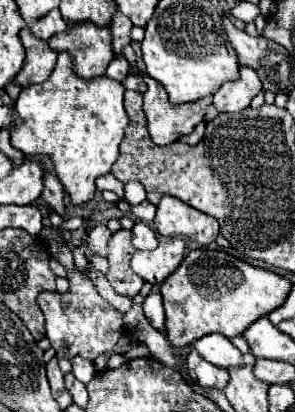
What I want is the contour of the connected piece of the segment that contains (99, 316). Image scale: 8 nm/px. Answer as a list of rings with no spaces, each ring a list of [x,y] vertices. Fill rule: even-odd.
[[[65,246],[63,252],[57,256],[61,264],[67,268],[69,278],[69,292],[59,294],[58,292],[43,292],[37,298],[43,314],[45,314],[45,336],[51,340],[51,346],[57,350],[57,356],[61,358],[73,358],[81,354],[87,360],[95,360],[101,354],[113,352],[119,340],[127,334],[127,326],[123,322],[123,312],[115,310],[111,304],[107,306],[103,298],[96,291],[93,280],[85,274],[81,274],[75,264],[71,250]],[[71,299],[71,304],[69,300]]]

